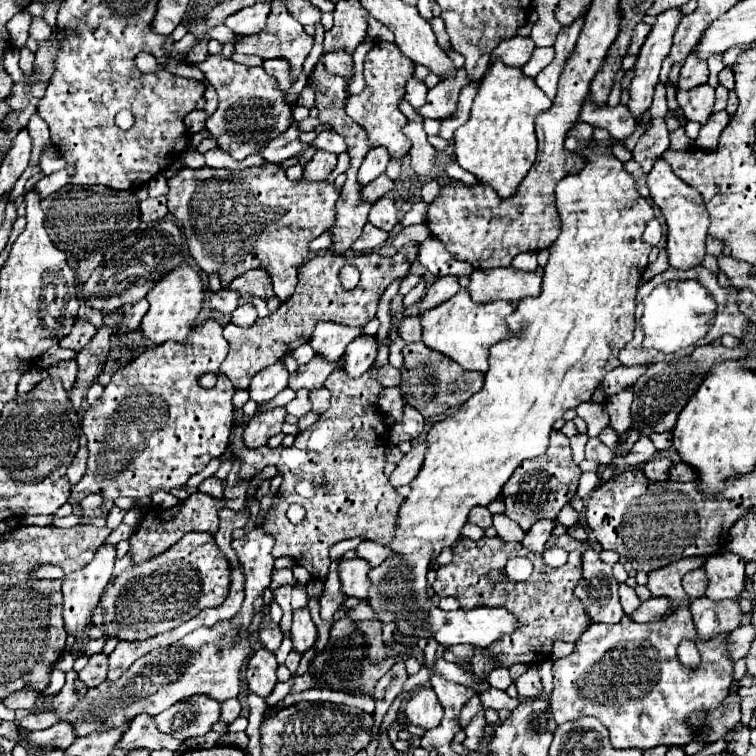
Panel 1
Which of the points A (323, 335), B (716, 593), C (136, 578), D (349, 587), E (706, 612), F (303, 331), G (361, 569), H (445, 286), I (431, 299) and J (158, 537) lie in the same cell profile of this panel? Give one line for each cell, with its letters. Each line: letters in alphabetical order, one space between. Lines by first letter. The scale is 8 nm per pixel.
A
B
C
D G
E
F
H I
J

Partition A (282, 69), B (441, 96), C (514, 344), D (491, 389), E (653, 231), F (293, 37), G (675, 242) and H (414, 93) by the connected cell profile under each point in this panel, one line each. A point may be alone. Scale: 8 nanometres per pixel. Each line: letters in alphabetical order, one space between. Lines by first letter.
A
B
C D
E
F
G
H

